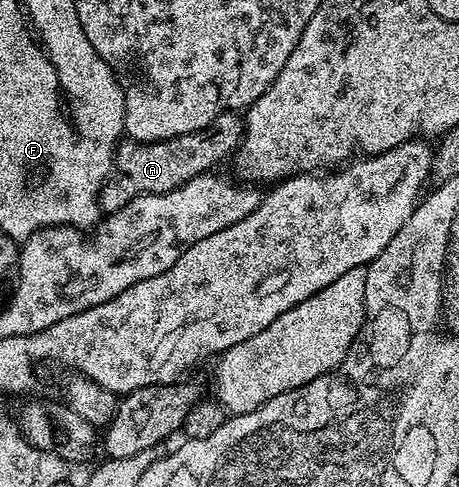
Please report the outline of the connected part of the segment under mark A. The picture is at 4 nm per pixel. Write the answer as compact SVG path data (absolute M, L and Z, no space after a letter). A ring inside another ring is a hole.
M223 111L209 127L203 127L201 131L159 139L157 143L121 142L116 149L118 173L113 174L100 190L101 210L106 213L120 211L139 195L161 195L186 185L194 177L219 168L216 166L235 152L243 138L243 118L237 112Z

